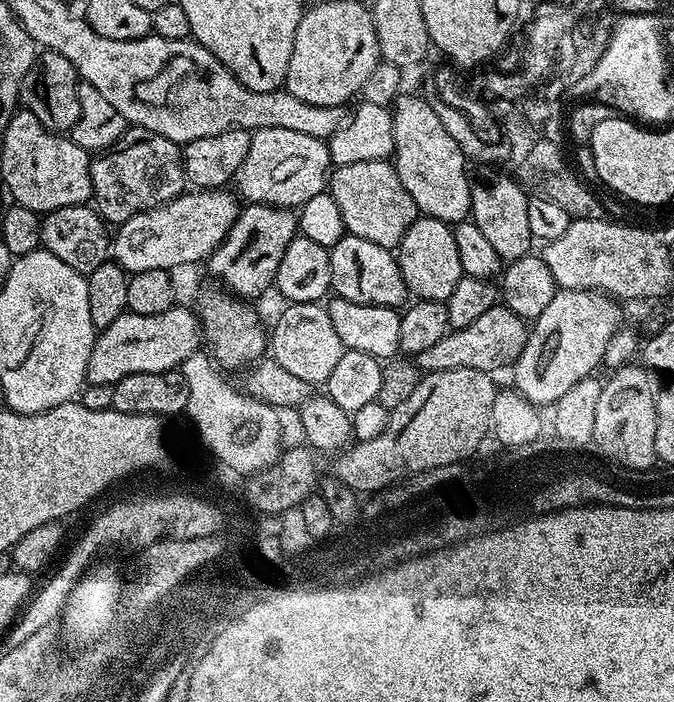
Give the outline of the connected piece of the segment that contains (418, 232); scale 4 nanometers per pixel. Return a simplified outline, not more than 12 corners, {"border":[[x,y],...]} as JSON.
{"border":[[421,215],[398,249],[416,300],[446,302],[464,275],[452,228]]}

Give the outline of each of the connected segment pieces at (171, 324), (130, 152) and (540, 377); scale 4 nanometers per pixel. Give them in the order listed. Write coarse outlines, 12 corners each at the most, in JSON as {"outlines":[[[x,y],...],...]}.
{"outlines":[[[191,308],[125,310],[99,329],[88,384],[179,369],[202,344]],[[129,127],[91,161],[91,203],[119,226],[185,191],[181,145]],[[558,290],[511,365],[515,390],[555,406],[603,365],[615,299]]]}

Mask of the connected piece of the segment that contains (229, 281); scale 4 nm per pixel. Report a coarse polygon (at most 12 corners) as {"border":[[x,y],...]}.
{"border":[[241,207],[208,272],[252,302],[298,234],[293,209]]}

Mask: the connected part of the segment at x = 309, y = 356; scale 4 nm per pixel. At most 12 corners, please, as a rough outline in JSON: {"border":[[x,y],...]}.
{"border":[[323,303],[287,305],[270,356],[327,385],[346,351]]}

